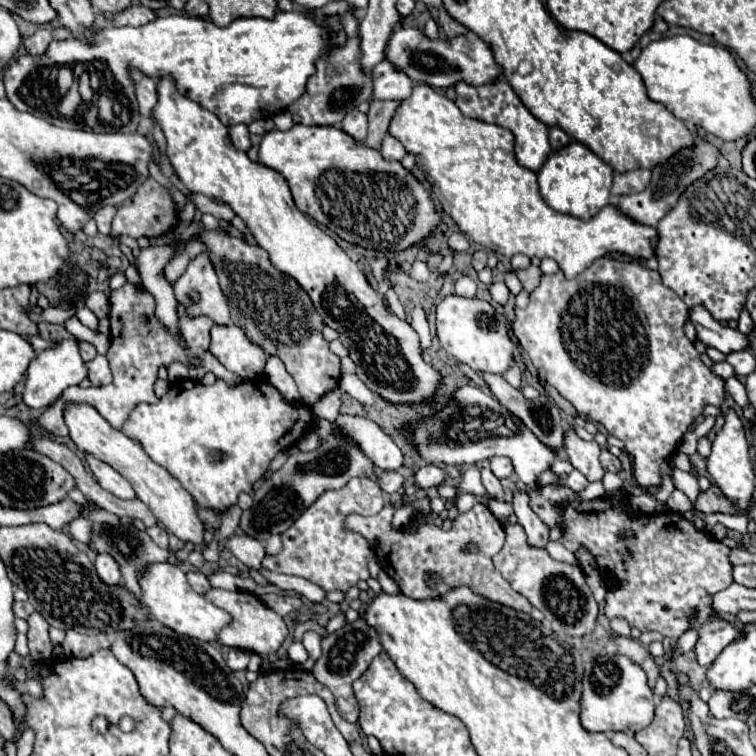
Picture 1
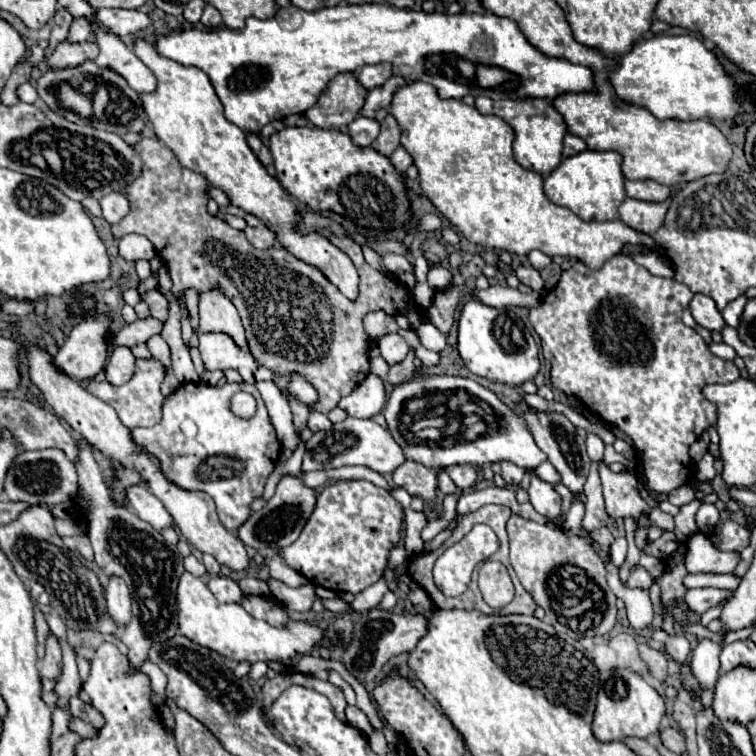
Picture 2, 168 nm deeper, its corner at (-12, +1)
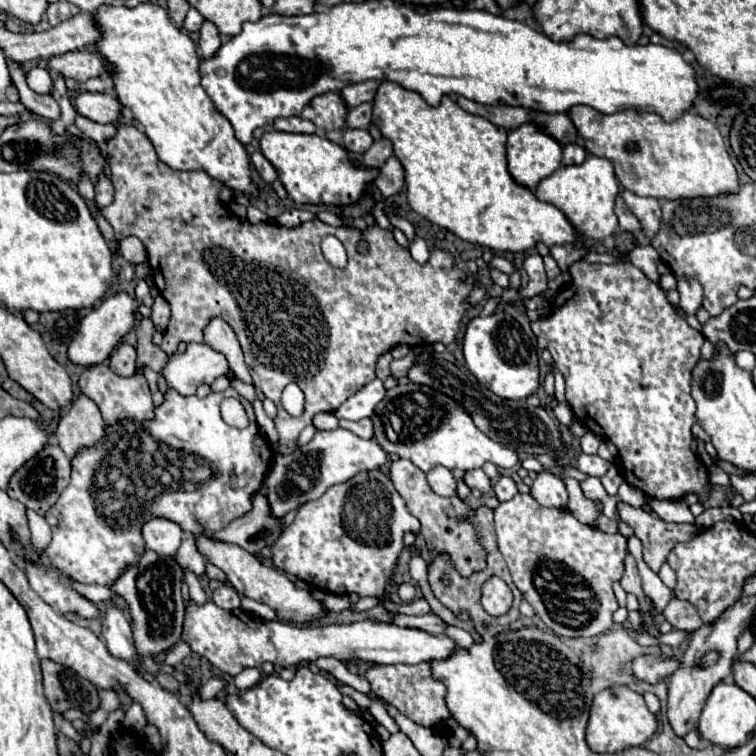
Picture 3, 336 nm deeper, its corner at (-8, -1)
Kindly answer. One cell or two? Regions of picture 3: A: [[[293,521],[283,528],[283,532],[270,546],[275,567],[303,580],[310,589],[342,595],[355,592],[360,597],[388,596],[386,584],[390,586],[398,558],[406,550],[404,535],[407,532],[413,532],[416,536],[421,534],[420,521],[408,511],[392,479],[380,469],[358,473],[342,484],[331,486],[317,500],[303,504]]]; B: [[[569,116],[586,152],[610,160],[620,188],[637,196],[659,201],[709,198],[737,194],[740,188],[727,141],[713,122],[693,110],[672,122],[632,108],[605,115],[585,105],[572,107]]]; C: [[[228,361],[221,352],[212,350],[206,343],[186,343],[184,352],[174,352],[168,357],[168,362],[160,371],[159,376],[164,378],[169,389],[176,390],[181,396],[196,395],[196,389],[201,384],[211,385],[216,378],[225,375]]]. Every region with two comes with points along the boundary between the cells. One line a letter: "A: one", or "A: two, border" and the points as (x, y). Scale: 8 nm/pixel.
A: one
B: one
C: one

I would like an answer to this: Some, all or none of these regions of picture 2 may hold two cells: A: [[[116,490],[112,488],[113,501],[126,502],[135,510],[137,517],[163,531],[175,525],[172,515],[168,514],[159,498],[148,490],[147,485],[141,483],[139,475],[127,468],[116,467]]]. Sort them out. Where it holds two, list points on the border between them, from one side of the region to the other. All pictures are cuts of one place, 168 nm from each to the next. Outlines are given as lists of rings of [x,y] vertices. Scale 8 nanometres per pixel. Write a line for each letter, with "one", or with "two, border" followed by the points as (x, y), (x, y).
A: two, border (141, 483), (131, 483), (124, 490), (125, 499)

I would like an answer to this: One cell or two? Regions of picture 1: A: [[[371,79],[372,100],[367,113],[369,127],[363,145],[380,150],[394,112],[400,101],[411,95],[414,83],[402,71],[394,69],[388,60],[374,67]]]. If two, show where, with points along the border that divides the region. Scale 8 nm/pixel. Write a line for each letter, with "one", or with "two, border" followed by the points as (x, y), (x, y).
A: two, border (372, 100), (397, 99), (399, 101)

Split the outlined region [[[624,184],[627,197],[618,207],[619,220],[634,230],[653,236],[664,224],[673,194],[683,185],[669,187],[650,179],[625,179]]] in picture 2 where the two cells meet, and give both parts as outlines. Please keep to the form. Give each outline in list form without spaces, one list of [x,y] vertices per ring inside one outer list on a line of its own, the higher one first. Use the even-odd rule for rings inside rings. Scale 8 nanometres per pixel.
[[[625,179],[627,197],[637,198],[647,202],[663,202],[671,195],[671,187],[660,184],[655,180],[628,180]]]
[[[683,185],[671,187],[671,195],[663,202],[647,202],[637,198],[626,197],[618,207],[619,220],[640,232],[653,236],[664,224],[664,219],[673,202],[673,194]]]

